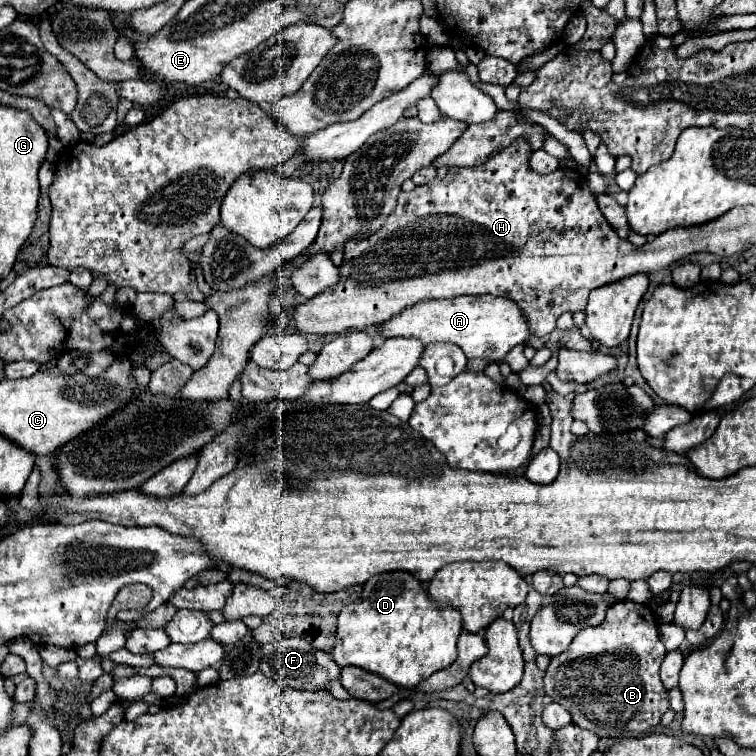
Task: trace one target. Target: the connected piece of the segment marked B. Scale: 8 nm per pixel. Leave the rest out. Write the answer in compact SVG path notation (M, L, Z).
M619 601L609 611L601 625L587 627L577 633L573 643L551 663L545 671L545 693L559 705L563 705L579 727L595 731L599 737L621 737L623 731L643 733L655 727L663 713L669 709L667 689L659 679L659 665L667 649L657 635L655 615L635 601Z

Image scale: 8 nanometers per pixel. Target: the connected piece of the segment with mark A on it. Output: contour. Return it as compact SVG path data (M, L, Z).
M463 295L443 301L423 301L403 309L391 321L385 321L377 327L379 335L385 339L391 337L413 337L427 343L445 341L463 349L469 359L481 357L487 361L501 361L515 345L523 345L529 339L529 325L519 307L495 295Z

